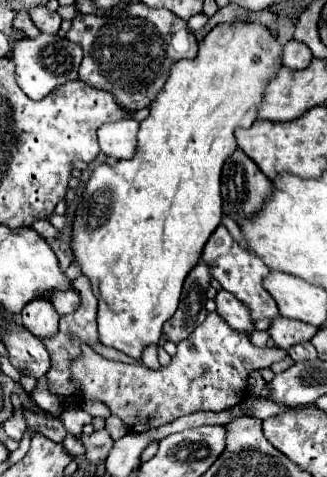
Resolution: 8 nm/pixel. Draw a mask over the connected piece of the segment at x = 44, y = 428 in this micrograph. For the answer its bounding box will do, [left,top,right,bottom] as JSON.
[25,410,69,442]

